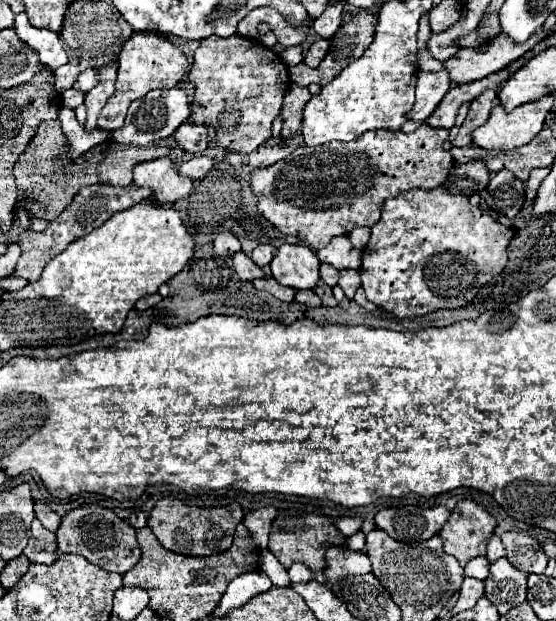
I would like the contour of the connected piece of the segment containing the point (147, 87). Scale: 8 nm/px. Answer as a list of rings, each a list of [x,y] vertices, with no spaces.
[[[156,30],[132,32],[132,36],[122,46],[118,62],[120,62],[120,68],[118,68],[116,92],[108,98],[108,102],[102,108],[102,114],[98,118],[98,128],[102,128],[102,130],[120,128],[130,102],[134,102],[136,98],[142,98],[144,94],[148,94],[154,88],[176,86],[182,80],[182,76],[188,72],[186,54],[178,46],[174,46],[162,32],[156,32]]]

